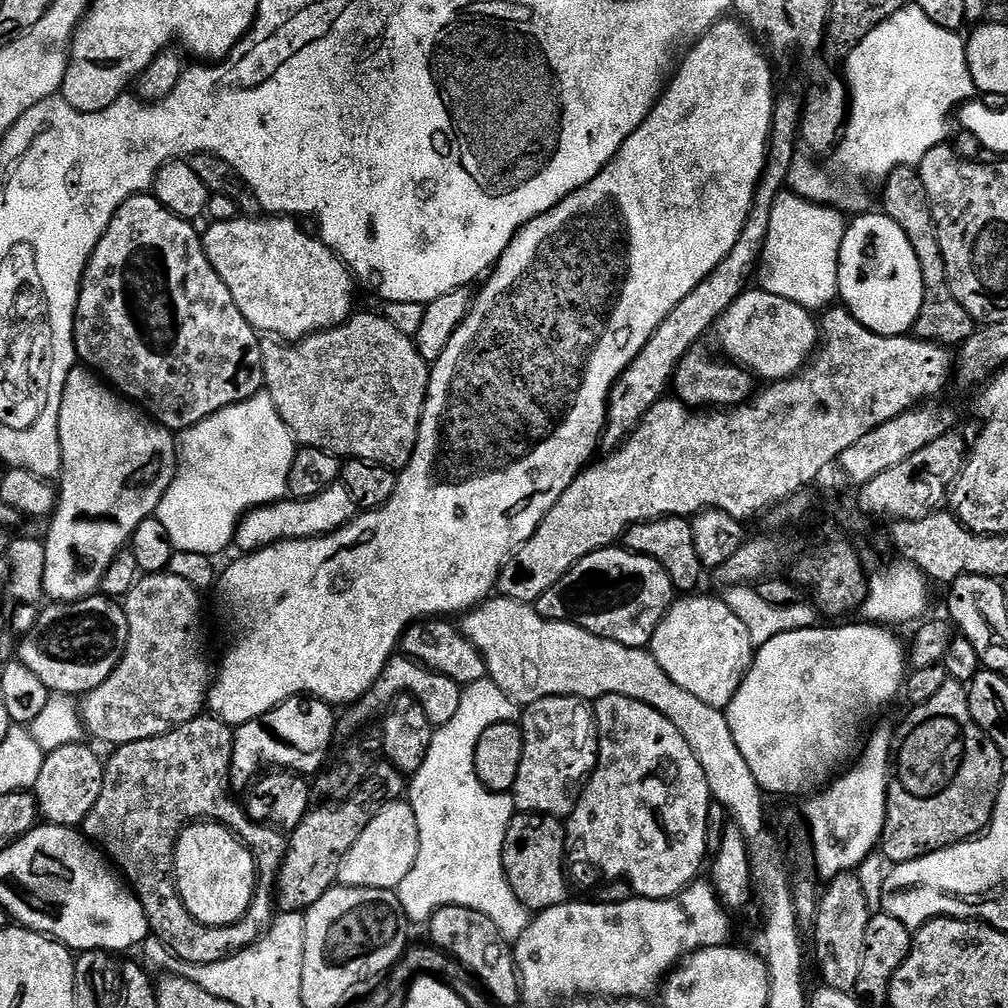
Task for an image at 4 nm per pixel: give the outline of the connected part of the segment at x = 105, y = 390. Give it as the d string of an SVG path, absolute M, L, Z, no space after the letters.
M84 366L69 368L68 377L62 390L62 402L58 409L58 415L54 421L55 431L60 437L60 467L58 469L58 495L56 497L56 510L52 513L48 524L48 537L43 537L45 548L45 580L44 595L49 601L58 604L72 604L76 600L85 600L99 589L102 582L102 574L106 574L106 566L110 566L114 558L121 555L129 547L134 530L138 530L138 522L149 519L160 505L160 499L166 494L166 490L172 481L172 473L176 470L178 459L178 440L168 428L162 427L145 414L137 405L129 402L119 392L113 390L107 383L102 382L97 373Z

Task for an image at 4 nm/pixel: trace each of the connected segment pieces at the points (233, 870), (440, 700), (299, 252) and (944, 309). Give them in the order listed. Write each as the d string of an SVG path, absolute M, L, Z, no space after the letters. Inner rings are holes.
M197 821L185 827L176 840L173 877L191 916L210 928L223 928L245 916L256 892L258 869L251 851L228 828Z
M403 654L393 655L392 659L382 670L382 674L374 682L374 686L368 691L363 698L356 701L347 709L345 716L341 715L338 720L338 728L344 734L356 734L365 727L371 716L379 717L382 710L387 709L392 701L398 696L415 696L416 700L424 707L428 715L428 721L433 726L439 726L450 722L454 718L454 713L460 705L461 685L456 684L446 674L430 670L425 664L417 664L416 661ZM381 708L381 712L380 712ZM361 727L361 728L360 728Z
M279 214L269 215L268 220L244 220L245 218L237 218L230 222L218 222L217 224L209 223L208 229L203 229L202 239L204 241L204 253L206 258L210 258L210 266L214 266L214 270L218 274L218 278L222 278L222 282L226 282L226 286L230 290L230 294L234 298L234 302L238 306L238 310L242 310L242 318L246 318L246 322L250 322L250 326L256 329L257 333L265 334L269 332L269 337L279 338L284 342L299 342L306 336L312 336L315 332L324 332L328 328L337 328L338 325L344 323L349 316L353 315L352 308L352 284L354 285L354 277L348 271L347 264L340 259L336 253L328 249L324 241L315 235L307 236L302 229L299 228L295 219Z
M915 167L896 168L882 181L884 188L883 215L889 216L910 238L910 246L914 246L914 254L918 254L918 262L922 266L924 279L924 297L922 310L918 310L918 318L914 335L917 340L928 340L941 346L959 346L972 335L974 321L956 301L948 285L946 266L942 258L942 250L938 246L938 234L932 221L932 207L926 194L926 186L922 186L922 178Z

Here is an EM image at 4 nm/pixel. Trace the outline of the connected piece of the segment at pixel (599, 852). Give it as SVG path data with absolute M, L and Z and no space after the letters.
M610 694L609 696L602 696L599 700L595 701L594 704L594 715L596 718L596 735L600 742L600 749L596 755L596 768L592 771L592 775L588 777L580 797L576 799L576 805L572 811L571 816L567 817L566 820L566 876L573 885L581 884L584 888L592 888L595 884L600 884L603 880L620 880L625 876L626 879L632 880L632 888L637 897L645 900L671 900L680 895L680 891L683 888L688 887L689 884L693 883L697 879L696 876L700 872L700 867L705 867L706 857L710 852L710 844L708 848L708 815L711 814L712 808L714 809L714 801L710 794L710 786L706 782L706 774L702 770L702 762L698 762L698 758L694 758L694 750L690 750L689 744L686 742L686 738L682 738L682 734L678 734L678 726L674 726L674 722L670 722L670 718L666 718L662 714L658 714L658 710L654 710L650 706L646 706L642 702L638 702L634 698L626 698L625 696L619 696L618 694Z

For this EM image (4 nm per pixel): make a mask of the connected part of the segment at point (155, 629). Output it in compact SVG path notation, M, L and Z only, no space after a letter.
M165 570L141 575L136 585L122 597L128 627L126 650L114 674L110 674L102 686L87 693L79 705L80 720L89 737L93 736L111 746L142 742L146 738L158 738L205 711L214 668L208 665L208 656L204 653L204 632L200 629L200 596L198 589L186 582L186 578Z

